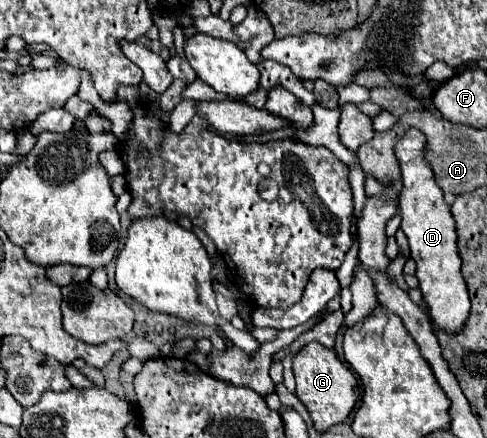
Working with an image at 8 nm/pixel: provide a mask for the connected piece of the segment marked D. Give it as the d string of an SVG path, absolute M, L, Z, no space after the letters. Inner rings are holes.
M409 129L395 145L395 155L403 171L403 189L399 193L399 213L403 217L401 229L409 239L411 257L417 263L415 277L419 279L419 289L423 293L423 303L427 307L425 311L431 317L431 323L449 335L457 335L467 325L471 303L461 275L462 260L457 253L457 235L451 207L445 203L443 191L437 187L433 171L423 159L423 147L423 135L417 129Z

